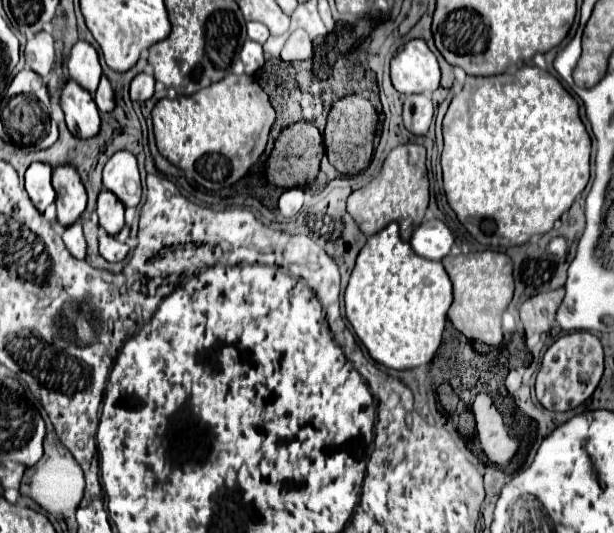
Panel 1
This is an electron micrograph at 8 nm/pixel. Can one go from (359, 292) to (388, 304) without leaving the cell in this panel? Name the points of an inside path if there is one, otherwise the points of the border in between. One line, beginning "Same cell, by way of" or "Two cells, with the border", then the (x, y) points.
Same cell, by way of (358, 294), (365, 318)

